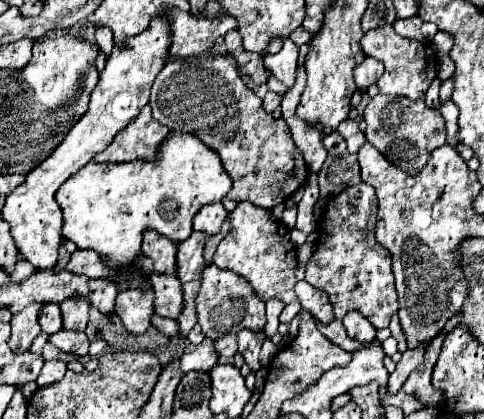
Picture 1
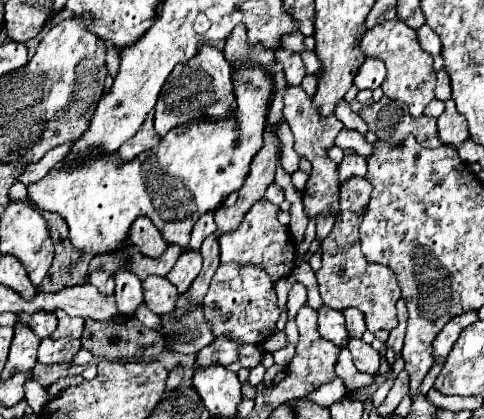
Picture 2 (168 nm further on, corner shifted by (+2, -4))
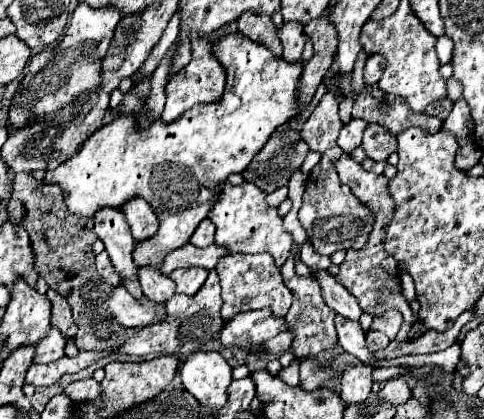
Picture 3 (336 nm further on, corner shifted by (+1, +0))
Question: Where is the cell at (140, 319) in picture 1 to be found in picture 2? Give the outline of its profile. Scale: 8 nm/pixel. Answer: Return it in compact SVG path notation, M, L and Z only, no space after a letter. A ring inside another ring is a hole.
M124 267L124 271L116 271L114 275L116 279L116 305L118 305L118 311L126 317L132 317L136 307L140 305L140 301L144 301L144 295L142 295L142 281L132 275L128 271L128 267Z

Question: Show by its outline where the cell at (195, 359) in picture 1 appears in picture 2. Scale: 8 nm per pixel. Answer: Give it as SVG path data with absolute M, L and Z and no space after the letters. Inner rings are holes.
M220 337L218 341L214 341L212 345L204 347L204 351L198 353L198 369L200 367L208 367L212 363L218 365L230 365L234 361L238 361L238 349L240 345L236 343L236 339L228 339L228 337Z

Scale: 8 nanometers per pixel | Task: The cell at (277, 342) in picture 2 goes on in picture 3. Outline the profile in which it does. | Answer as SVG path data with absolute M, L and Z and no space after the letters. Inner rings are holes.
M295 275L293 279L287 281L287 287L295 293L295 301L289 309L289 313L285 315L287 321L287 331L293 333L293 343L291 343L291 351L295 357L301 355L317 355L319 359L327 359L331 361L335 357L335 345L337 345L337 333L333 327L333 317L335 311L331 311L323 297L321 297L321 289L319 283L311 277L299 277Z

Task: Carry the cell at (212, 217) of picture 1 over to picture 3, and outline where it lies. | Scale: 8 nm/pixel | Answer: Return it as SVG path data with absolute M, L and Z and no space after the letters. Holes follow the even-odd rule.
M203 219L199 223L199 227L195 229L195 233L191 237L191 243L195 247L209 247L213 243L213 233L215 233L215 225L209 219Z

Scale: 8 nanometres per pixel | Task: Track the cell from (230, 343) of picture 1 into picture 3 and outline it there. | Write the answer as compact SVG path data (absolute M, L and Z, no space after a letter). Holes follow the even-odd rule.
M283 331L283 333L279 333L277 337L269 339L269 343L265 345L263 353L273 353L273 355L277 355L277 353L289 351L289 345L291 345L291 341L293 341L293 335L291 335L289 331Z

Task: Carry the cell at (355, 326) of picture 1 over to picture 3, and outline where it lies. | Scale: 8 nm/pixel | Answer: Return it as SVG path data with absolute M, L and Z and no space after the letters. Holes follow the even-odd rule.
M313 269L319 285L321 285L321 291L323 291L323 297L325 297L325 303L339 315L351 319L351 321L359 321L361 317L361 307L357 303L357 299L343 287L343 285L337 285L335 283L335 277L329 275L327 271L319 271L319 269Z

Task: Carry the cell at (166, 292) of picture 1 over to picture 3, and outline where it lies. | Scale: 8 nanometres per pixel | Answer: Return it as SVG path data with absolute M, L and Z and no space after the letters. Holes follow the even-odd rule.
M141 267L139 283L143 287L143 295L155 303L169 301L175 293L175 283L167 275L161 275L155 267Z

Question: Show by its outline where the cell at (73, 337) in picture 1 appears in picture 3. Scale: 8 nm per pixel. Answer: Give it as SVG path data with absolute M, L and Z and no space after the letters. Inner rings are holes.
M53 327L39 343L35 349L35 363L51 363L57 361L65 355L65 343L67 337L61 335L61 331L57 331L57 327Z

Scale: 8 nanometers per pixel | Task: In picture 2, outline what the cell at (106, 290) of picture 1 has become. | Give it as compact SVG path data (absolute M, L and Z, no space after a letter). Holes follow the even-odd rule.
M92 271L88 283L106 295L114 293L114 277L108 275L108 271Z

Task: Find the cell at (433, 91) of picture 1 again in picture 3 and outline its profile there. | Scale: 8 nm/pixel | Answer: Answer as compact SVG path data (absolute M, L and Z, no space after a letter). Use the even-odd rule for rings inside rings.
M439 99L439 101L435 101L435 103L431 103L429 107L427 107L427 113L431 113L431 115L435 115L435 117L439 117L439 119L445 119L447 115L449 115L449 111L451 111L451 107L453 107L453 101L451 99Z

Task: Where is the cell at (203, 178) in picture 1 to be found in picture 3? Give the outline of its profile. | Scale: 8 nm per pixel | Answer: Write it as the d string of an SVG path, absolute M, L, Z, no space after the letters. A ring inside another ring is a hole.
M237 33L227 35L225 39L213 43L213 53L217 55L217 59L227 71L227 87L221 101L193 105L175 121L171 123L157 121L153 129L149 127L149 131L143 133L135 131L135 117L115 119L113 123L107 123L99 131L95 131L79 147L79 151L67 161L63 161L57 169L45 169L45 177L41 179L47 185L57 183L63 189L63 199L67 209L79 217L95 217L95 213L103 207L121 209L131 199L143 197L153 207L159 219L159 231L145 243L137 243L137 251L133 251L133 259L137 259L139 267L159 263L163 255L173 251L173 247L183 247L185 243L189 243L197 225L209 215L211 207L217 203L215 199L221 193L227 177L231 173L243 173L249 161L257 155L257 151L261 151L265 141L273 135L273 131L279 125L287 123L291 115L297 115L295 89L297 89L301 65L293 63L293 67L289 67L289 63L281 61L281 57L275 57L259 43L253 43L245 39L245 35L237 35ZM269 63L273 63L269 71L277 71L277 75L265 73L265 65Z

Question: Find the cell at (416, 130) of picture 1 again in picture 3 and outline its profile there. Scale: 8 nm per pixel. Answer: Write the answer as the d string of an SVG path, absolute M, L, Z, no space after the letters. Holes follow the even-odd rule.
M361 93L353 105L353 117L365 119L367 123L377 123L385 127L391 135L399 135L409 127L421 127L427 133L435 133L441 129L441 119L413 113L407 103L397 95L385 95L383 99L375 99L369 93Z

